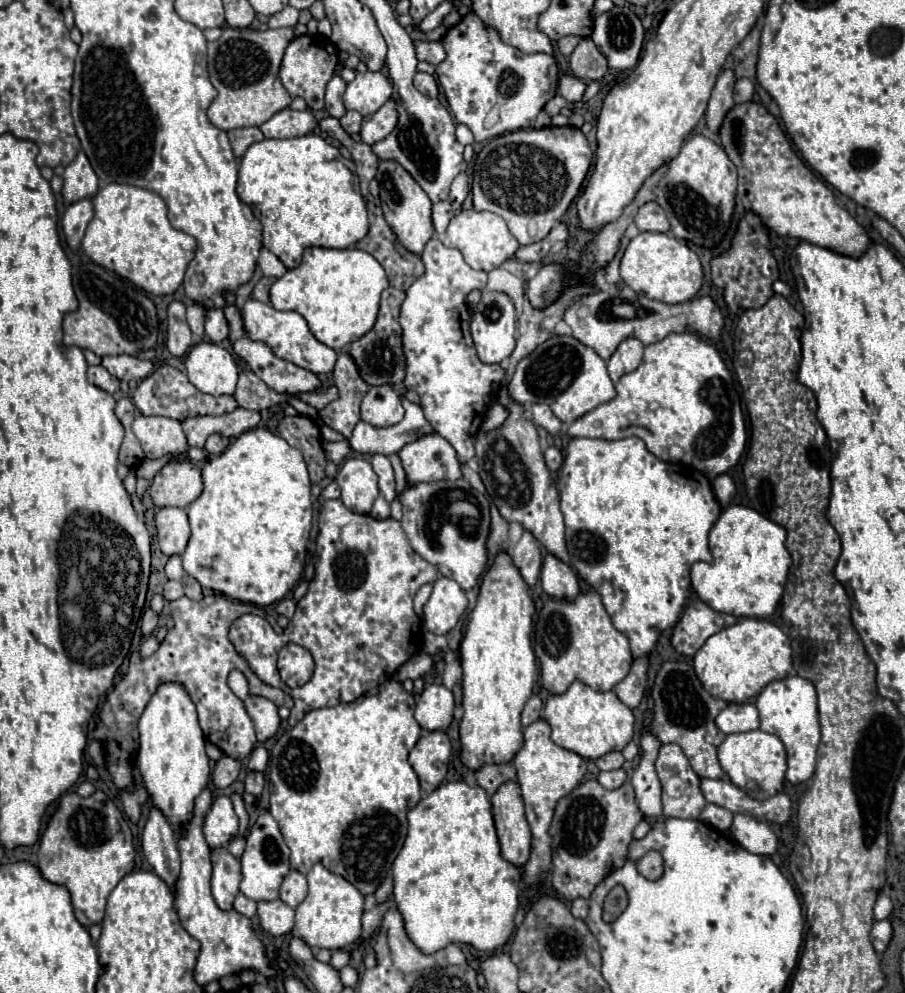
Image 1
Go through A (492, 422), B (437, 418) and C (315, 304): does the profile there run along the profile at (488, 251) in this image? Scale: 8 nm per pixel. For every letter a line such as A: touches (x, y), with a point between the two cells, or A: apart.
A: apart
B: touches (461, 254)
C: apart

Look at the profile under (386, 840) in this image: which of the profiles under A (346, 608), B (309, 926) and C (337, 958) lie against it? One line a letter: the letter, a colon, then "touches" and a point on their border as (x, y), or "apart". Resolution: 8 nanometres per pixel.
A: touches (339, 703)
B: touches (337, 875)
C: apart

